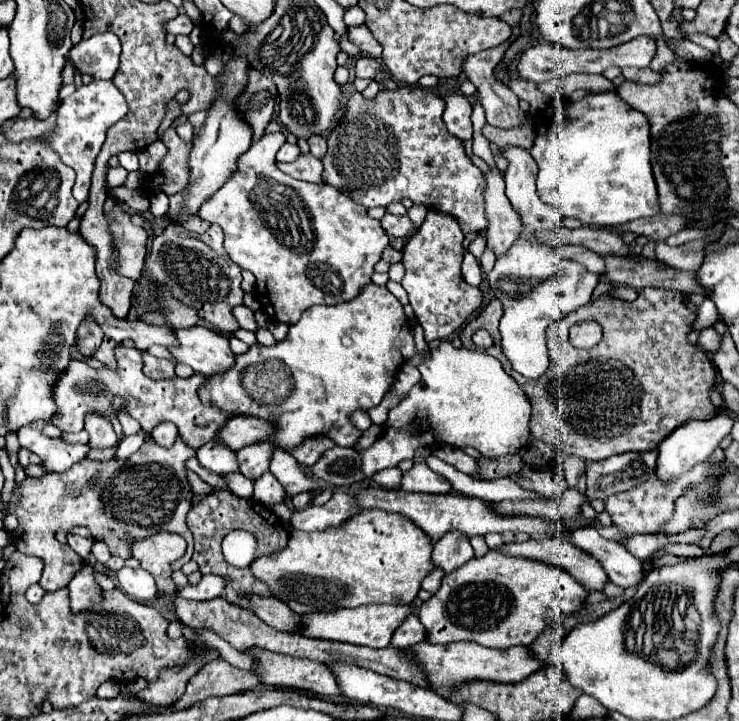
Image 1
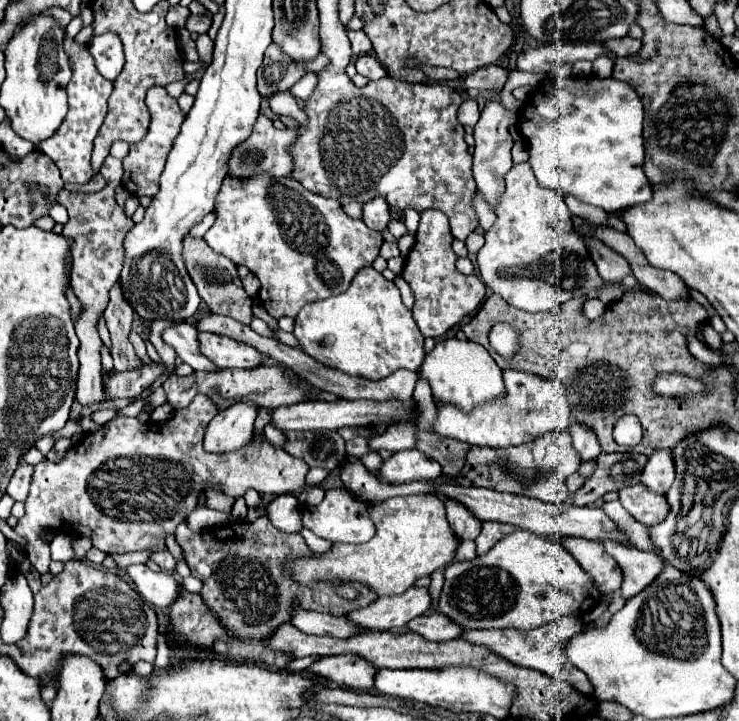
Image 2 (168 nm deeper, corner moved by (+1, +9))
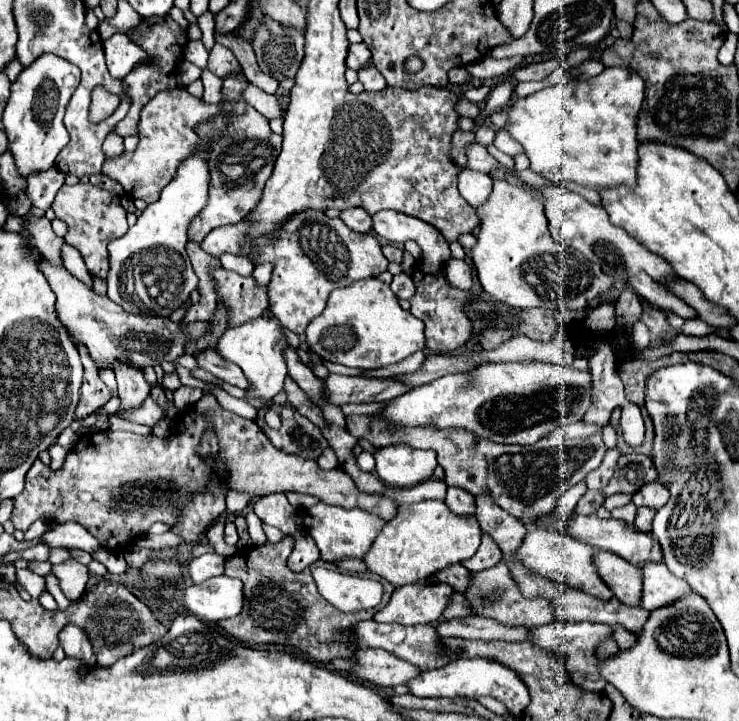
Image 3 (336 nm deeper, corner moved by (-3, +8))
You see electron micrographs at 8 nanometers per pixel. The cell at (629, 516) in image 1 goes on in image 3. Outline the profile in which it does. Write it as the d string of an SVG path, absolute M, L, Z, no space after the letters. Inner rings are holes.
M640 506L640 508L638 508L638 514L636 514L636 522L634 522L634 526L636 526L638 530L642 530L642 532L650 532L654 514L656 514L656 510L654 510L654 508Z

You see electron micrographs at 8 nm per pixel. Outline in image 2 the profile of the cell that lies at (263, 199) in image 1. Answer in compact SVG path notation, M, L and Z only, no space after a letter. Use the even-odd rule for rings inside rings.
M266 173L254 179L224 179L216 197L216 223L202 239L216 253L232 259L236 265L246 265L254 275L258 275L262 283L258 291L260 303L274 319L296 317L304 305L344 293L354 275L374 263L382 245L382 235L368 229L362 219L348 217L336 199L308 193L290 177L274 181Z

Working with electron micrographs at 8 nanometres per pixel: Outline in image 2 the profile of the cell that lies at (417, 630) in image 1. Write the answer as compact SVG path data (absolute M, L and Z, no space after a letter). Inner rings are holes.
M430 613L430 615L420 615L408 623L408 629L414 633L420 633L428 641L448 641L448 639L458 639L464 629L456 625L450 617L444 617L442 613Z

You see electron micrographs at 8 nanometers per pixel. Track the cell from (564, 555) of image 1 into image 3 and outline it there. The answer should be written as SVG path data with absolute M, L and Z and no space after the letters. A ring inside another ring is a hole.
M596 552L594 560L596 570L600 578L606 582L606 586L614 592L614 596L628 604L636 606L640 602L640 568L632 566L630 562L624 562L624 558L612 554L612 552Z

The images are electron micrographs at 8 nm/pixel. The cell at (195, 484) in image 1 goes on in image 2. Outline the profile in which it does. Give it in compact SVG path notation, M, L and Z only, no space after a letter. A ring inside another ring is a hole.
M206 489L206 507L230 513L232 505L234 505L232 497L228 497L228 495L220 493L220 491L214 491L214 489Z

